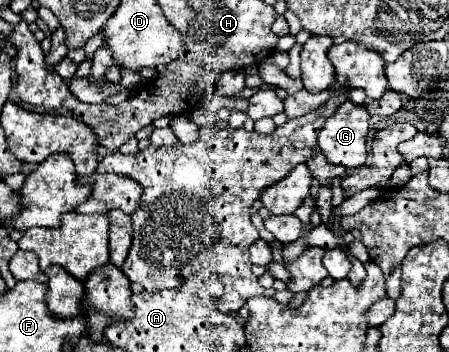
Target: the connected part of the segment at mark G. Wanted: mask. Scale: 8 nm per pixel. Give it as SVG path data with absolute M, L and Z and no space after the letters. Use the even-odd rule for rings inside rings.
M346 100L326 120L318 134L318 146L332 164L356 168L366 162L366 134L370 114L364 106Z

